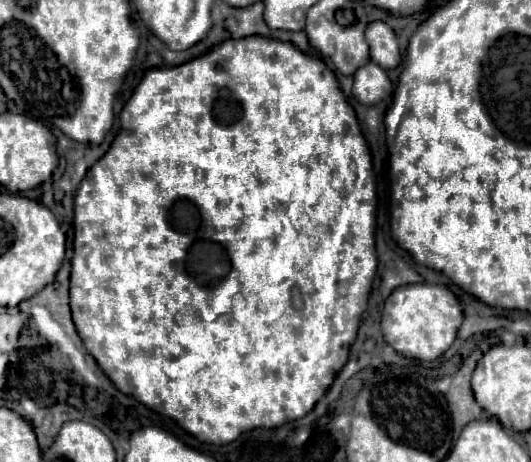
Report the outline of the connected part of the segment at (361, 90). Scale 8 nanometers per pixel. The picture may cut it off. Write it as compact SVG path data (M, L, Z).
M367 62L363 68L359 68L359 72L355 72L353 96L361 104L377 104L391 92L393 92L391 80L387 78L387 72L379 68L379 64Z

